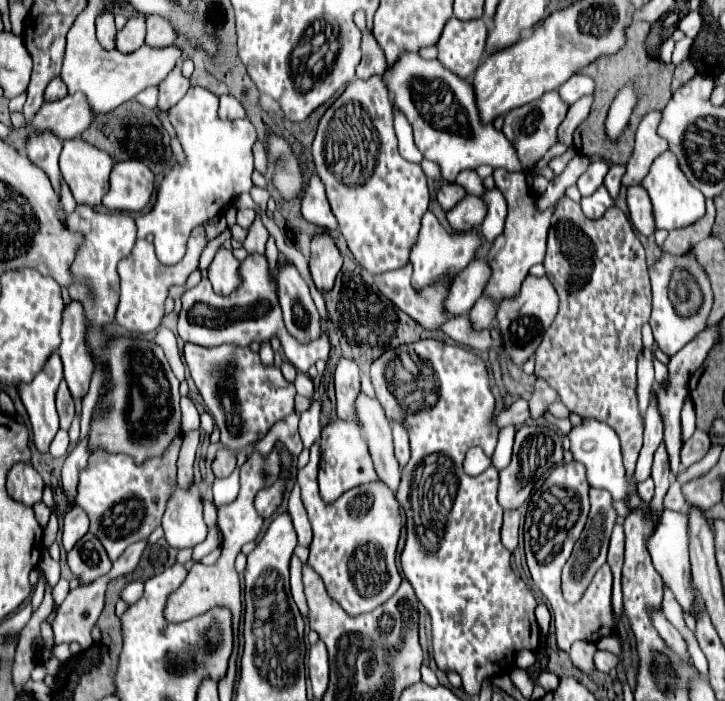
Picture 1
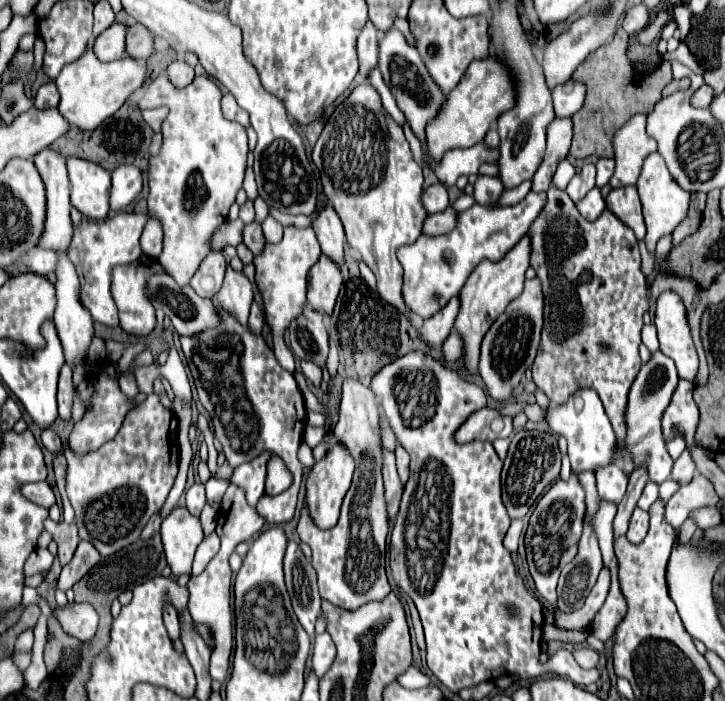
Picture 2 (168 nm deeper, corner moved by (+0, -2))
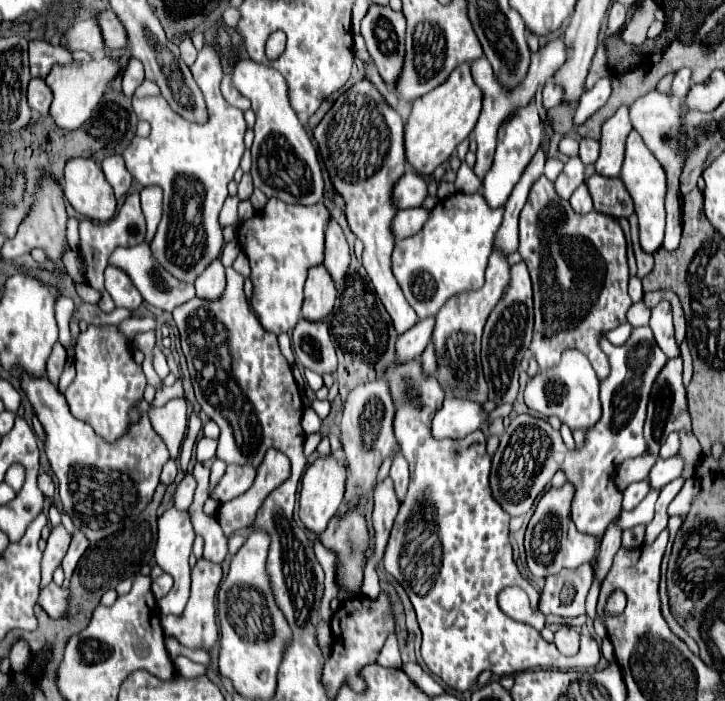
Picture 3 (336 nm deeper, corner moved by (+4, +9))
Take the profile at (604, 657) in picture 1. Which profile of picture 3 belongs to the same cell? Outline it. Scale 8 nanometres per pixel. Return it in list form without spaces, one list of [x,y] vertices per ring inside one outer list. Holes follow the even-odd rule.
[[[562,625],[556,633],[554,633],[554,643],[556,647],[564,653],[564,655],[574,655],[580,647],[580,635],[576,629]]]

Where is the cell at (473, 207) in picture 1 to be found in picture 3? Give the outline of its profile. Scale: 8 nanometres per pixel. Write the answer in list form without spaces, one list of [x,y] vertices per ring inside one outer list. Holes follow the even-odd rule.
[[[404,209],[398,211],[392,219],[392,235],[396,241],[404,237],[412,237],[414,233],[420,231],[420,225],[424,225],[424,217],[428,217],[426,209]]]

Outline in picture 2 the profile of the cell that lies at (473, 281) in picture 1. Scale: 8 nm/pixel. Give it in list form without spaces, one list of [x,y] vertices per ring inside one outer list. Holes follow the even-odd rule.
[[[454,296],[446,304],[446,308],[436,312],[436,316],[424,320],[424,324],[420,328],[420,336],[424,336],[424,340],[430,342],[430,344],[440,346],[448,338],[452,328],[454,328],[454,320],[458,316],[458,308],[460,308],[460,298]]]

